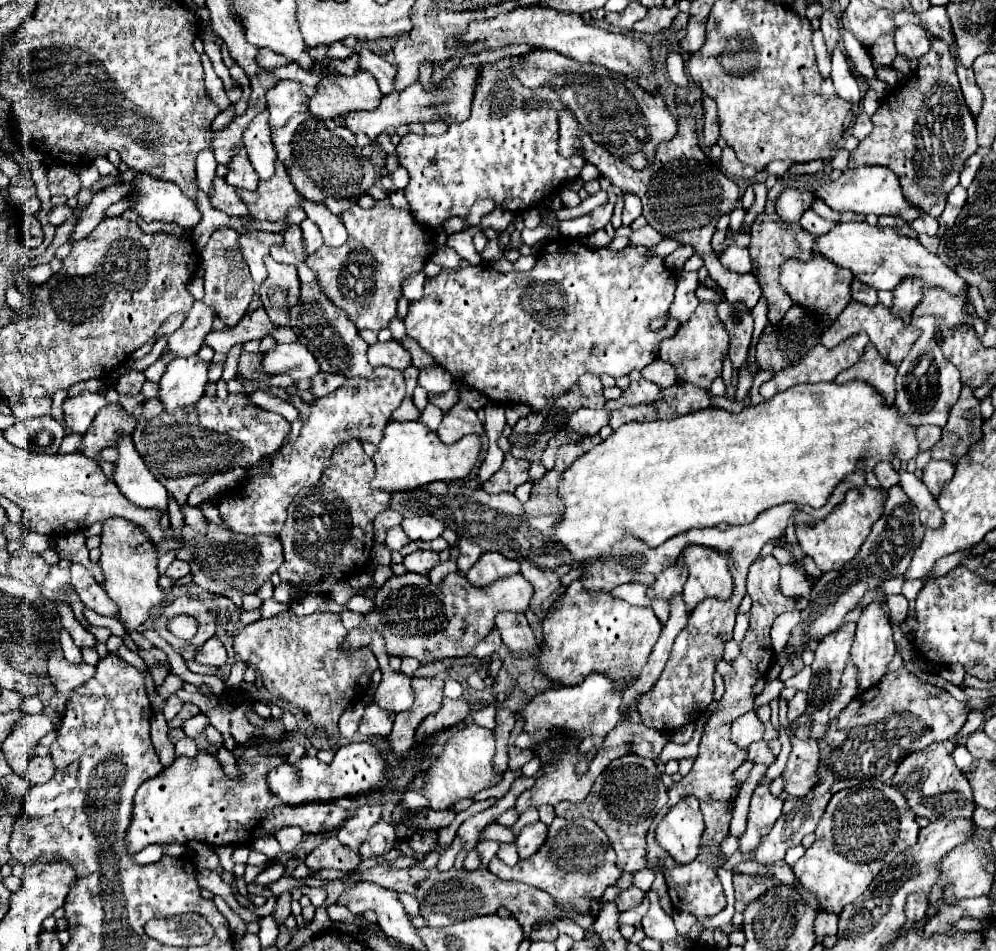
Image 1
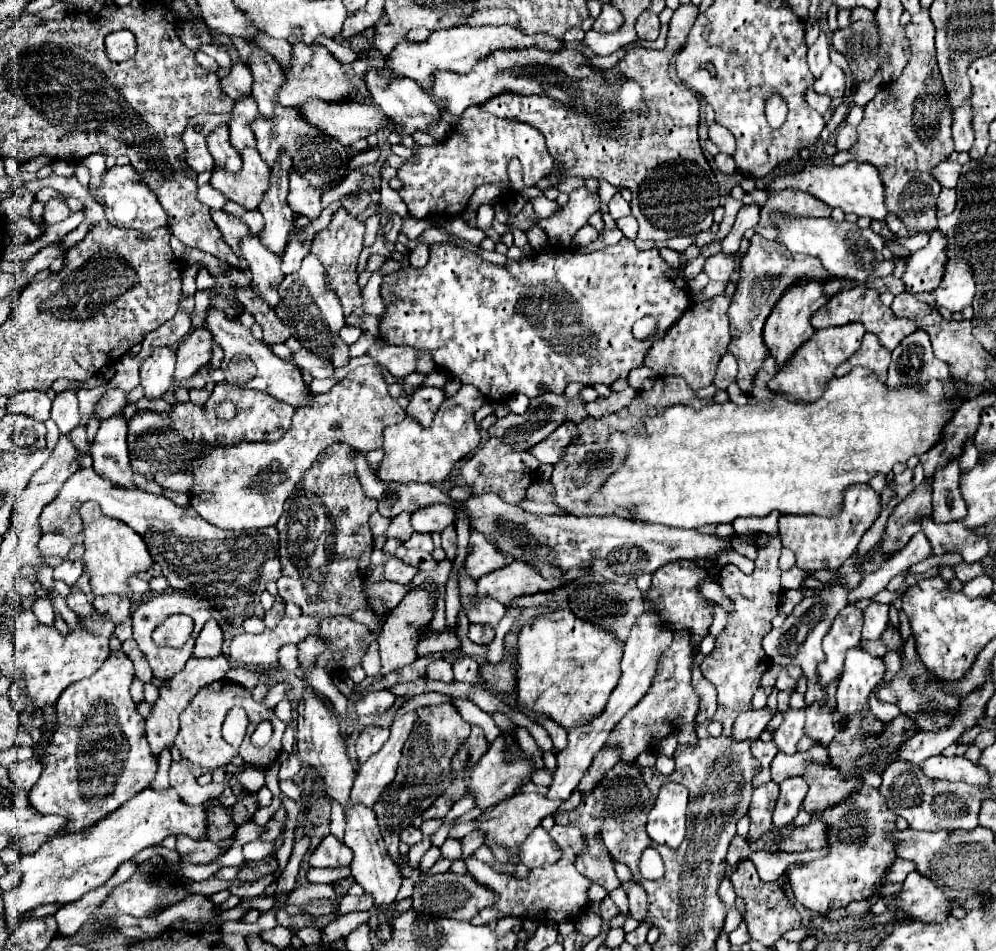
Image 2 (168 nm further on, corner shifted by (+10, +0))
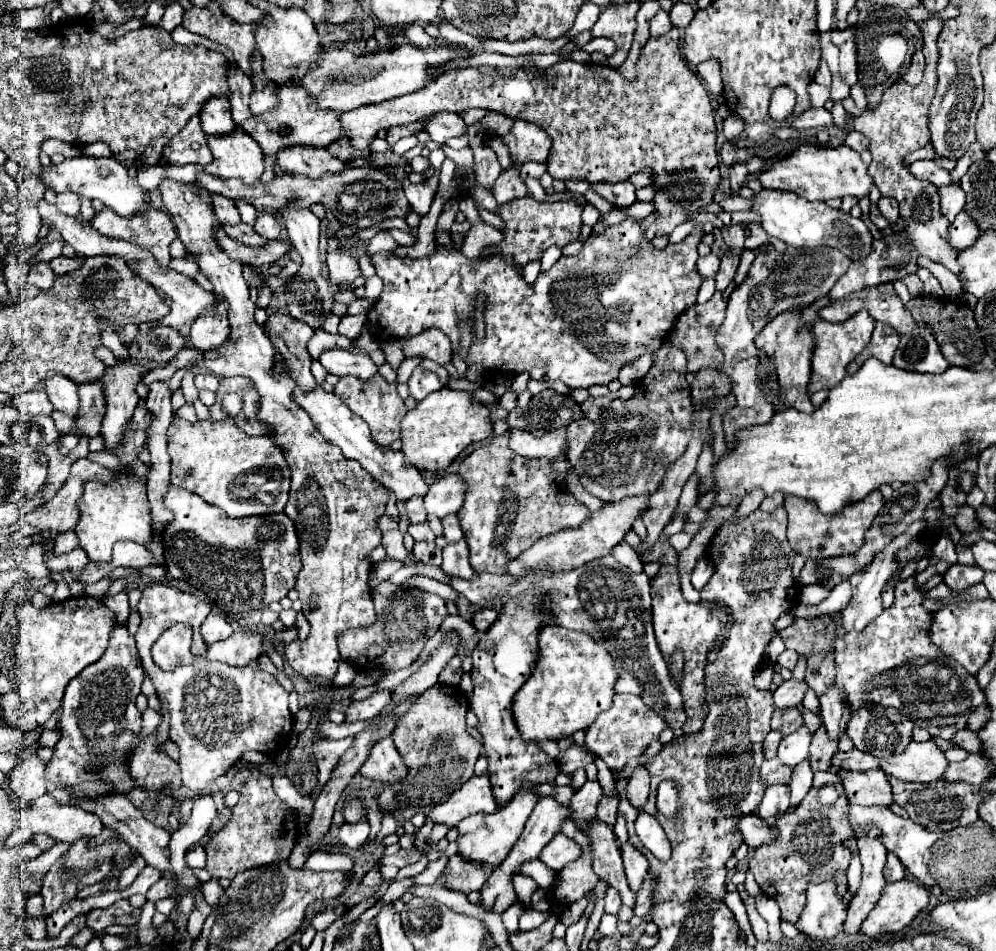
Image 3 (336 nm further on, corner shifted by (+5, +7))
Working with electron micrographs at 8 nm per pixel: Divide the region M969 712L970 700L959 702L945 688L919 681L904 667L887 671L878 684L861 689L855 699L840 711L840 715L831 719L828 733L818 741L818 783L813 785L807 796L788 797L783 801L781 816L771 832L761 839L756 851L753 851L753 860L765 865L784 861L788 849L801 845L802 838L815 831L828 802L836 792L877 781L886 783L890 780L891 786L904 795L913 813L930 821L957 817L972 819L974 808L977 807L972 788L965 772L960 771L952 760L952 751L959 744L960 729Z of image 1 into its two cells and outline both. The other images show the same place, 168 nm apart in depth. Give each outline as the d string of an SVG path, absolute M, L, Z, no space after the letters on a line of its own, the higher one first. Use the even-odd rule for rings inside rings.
M904 667L887 671L878 684L861 689L855 699L840 711L840 715L831 719L828 733L818 741L818 783L813 785L807 796L788 797L783 801L781 816L774 823L771 832L761 839L756 851L753 851L751 855L753 860L765 865L784 861L788 849L801 845L802 838L815 831L828 802L836 792L872 782L891 781L901 760L912 752L920 751L929 744L940 743L943 740L958 740L960 729L964 726L969 712L971 712L970 700L959 702L945 688L919 681Z
M943 740L912 752L901 760L891 778L891 786L904 795L913 813L930 821L938 818L973 818L977 805L974 803L972 788L965 772L960 771L952 760L952 751L958 744L957 740Z

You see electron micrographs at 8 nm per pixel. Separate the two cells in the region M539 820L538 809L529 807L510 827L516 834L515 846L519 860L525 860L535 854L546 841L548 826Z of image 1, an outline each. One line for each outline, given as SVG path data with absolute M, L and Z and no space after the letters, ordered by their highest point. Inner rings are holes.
M529 807L523 814L519 815L519 818L515 824L513 824L510 828L514 830L514 834L516 834L516 838L518 837L518 834L520 834L520 830L528 825L528 824L534 824L536 822L539 822L540 816L538 813L538 809L534 807Z
M544 822L528 824L520 830L515 840L519 860L525 860L542 847L546 841L548 826Z

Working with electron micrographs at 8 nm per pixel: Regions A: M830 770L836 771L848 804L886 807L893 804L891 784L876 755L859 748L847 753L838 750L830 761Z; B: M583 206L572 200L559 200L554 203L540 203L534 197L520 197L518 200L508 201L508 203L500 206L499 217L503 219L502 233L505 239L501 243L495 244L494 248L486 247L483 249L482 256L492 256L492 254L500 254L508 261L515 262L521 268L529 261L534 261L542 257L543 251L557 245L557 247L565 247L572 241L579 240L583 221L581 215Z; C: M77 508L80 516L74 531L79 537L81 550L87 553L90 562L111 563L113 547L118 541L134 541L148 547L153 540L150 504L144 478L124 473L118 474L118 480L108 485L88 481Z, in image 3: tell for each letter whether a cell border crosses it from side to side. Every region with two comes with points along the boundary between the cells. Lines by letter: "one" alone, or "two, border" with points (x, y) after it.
A: two, border (881, 769), (858, 770), (835, 770)
B: one
C: one

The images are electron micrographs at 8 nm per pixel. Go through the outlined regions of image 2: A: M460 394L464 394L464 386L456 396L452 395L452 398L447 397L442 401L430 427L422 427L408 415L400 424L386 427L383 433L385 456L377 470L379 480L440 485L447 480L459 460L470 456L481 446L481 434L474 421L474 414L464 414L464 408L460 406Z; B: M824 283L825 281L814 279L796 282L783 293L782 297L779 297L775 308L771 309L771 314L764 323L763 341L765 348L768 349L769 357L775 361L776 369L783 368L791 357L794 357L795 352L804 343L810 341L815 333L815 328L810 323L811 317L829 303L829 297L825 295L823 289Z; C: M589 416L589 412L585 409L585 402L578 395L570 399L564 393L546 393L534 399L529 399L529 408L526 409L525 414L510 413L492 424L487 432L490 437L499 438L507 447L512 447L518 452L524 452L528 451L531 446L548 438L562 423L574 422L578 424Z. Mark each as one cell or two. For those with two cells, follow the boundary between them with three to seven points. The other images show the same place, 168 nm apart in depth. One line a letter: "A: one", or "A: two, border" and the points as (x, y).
A: one
B: one
C: one

